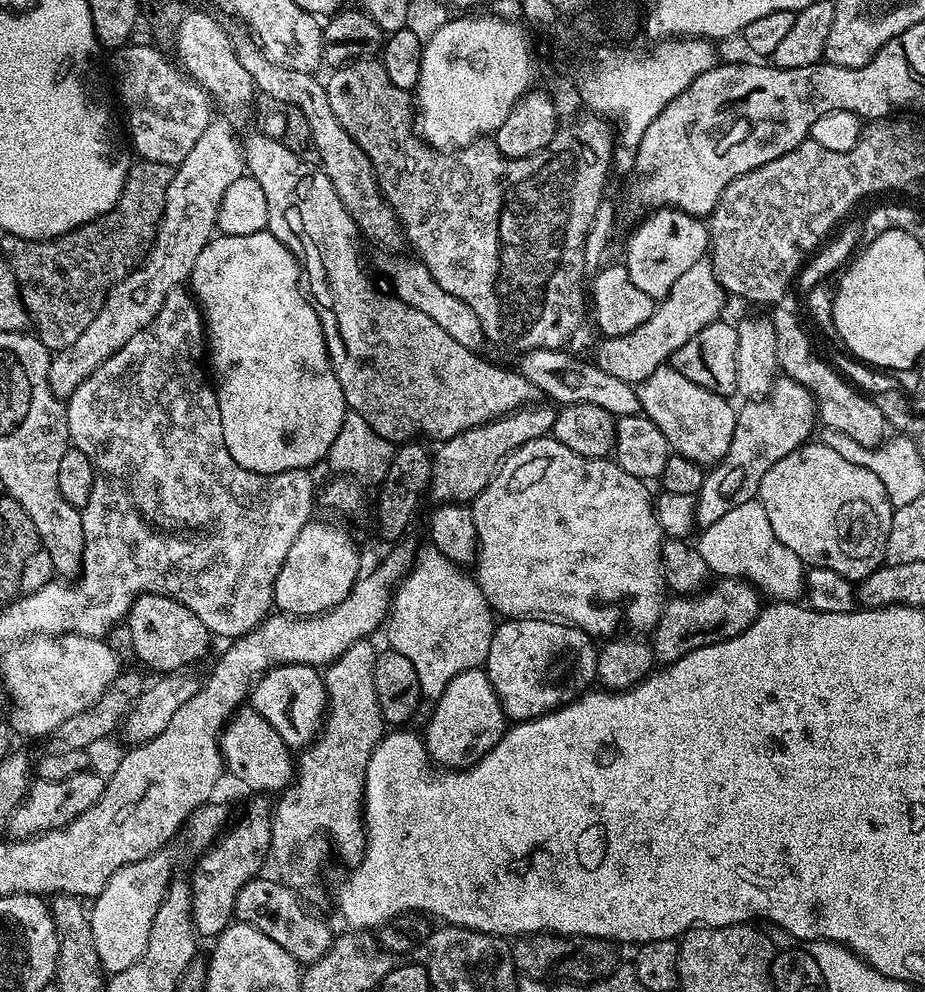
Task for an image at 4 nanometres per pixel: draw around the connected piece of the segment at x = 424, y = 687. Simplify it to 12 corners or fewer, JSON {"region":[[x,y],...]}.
{"region":[[425,546],[392,594],[387,647],[435,702],[490,654],[475,579]]}

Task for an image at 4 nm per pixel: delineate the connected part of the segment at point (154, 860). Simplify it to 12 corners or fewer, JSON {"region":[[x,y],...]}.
{"region":[[161,850],[122,866],[91,901],[105,973],[144,956],[173,879]]}

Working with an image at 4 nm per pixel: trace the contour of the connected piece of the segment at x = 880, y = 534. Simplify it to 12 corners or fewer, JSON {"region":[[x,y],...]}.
{"region":[[809,442],[758,499],[805,565],[859,582],[894,511],[870,470]]}

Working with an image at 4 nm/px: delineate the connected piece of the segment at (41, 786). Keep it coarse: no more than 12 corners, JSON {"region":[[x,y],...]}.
{"region":[[93,770],[33,779],[8,820],[16,838],[64,828],[104,793]]}

